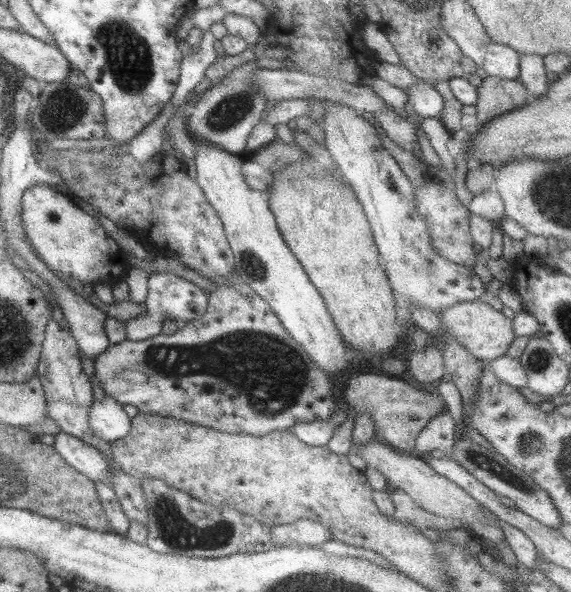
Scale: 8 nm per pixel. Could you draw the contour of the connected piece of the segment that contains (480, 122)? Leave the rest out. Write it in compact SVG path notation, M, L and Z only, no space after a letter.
M486 76L481 85L476 87L477 101L475 103L475 125L483 127L487 121L497 115L509 113L513 109L523 107L529 99L529 93L518 78L503 79Z

